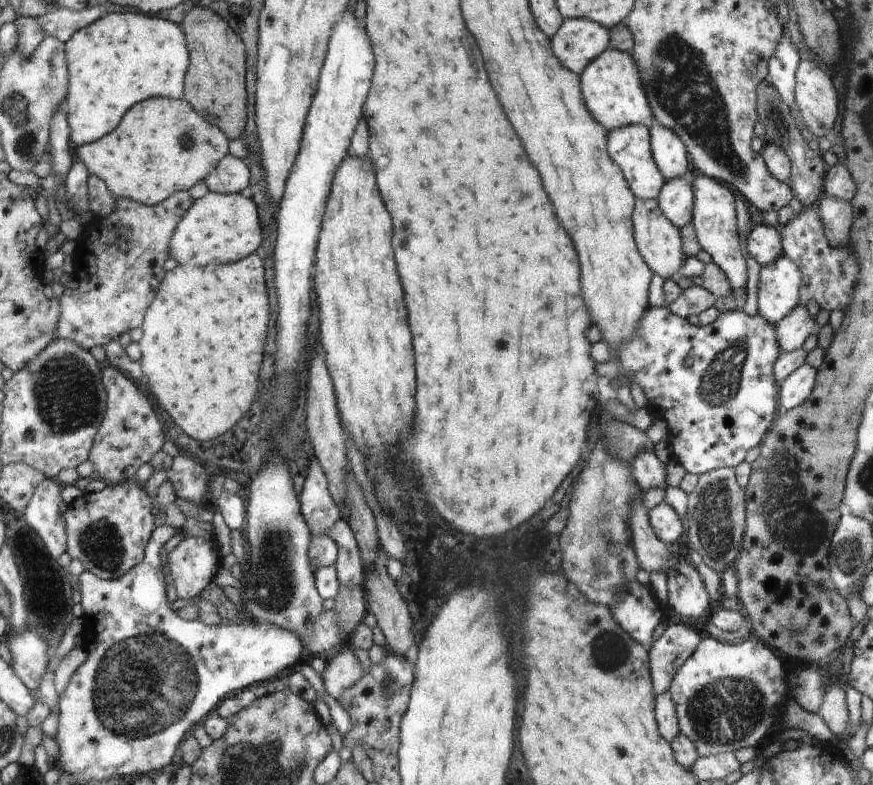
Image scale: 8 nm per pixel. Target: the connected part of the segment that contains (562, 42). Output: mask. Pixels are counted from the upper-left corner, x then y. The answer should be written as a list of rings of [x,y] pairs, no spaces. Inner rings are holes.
[[[584,18],[564,19],[563,24],[564,30],[551,39],[551,48],[567,70],[582,77],[583,71],[609,49],[609,30]]]

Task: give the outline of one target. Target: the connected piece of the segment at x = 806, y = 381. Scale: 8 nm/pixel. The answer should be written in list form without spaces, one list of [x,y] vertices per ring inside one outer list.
[[[807,363],[794,370],[781,384],[779,391],[779,414],[801,406],[812,393],[817,371]]]

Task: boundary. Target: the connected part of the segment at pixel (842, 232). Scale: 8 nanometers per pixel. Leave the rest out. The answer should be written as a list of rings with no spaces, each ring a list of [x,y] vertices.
[[[824,194],[818,208],[832,245],[850,248],[851,227],[854,220],[851,202]]]

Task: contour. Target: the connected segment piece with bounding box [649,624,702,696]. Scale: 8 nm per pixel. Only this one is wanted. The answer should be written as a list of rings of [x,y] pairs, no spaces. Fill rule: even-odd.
[[[684,624],[667,626],[664,634],[649,648],[651,684],[656,695],[669,692],[676,672],[694,653],[701,640],[692,628]]]

